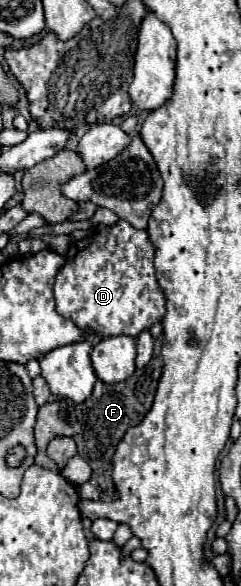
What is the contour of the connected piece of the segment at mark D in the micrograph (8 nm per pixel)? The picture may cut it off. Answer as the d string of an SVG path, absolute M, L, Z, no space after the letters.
M125 220L73 242L67 250L65 266L55 278L57 312L73 320L85 334L93 332L99 338L125 334L135 338L165 314L165 296L155 278L153 252L147 232L135 230Z

